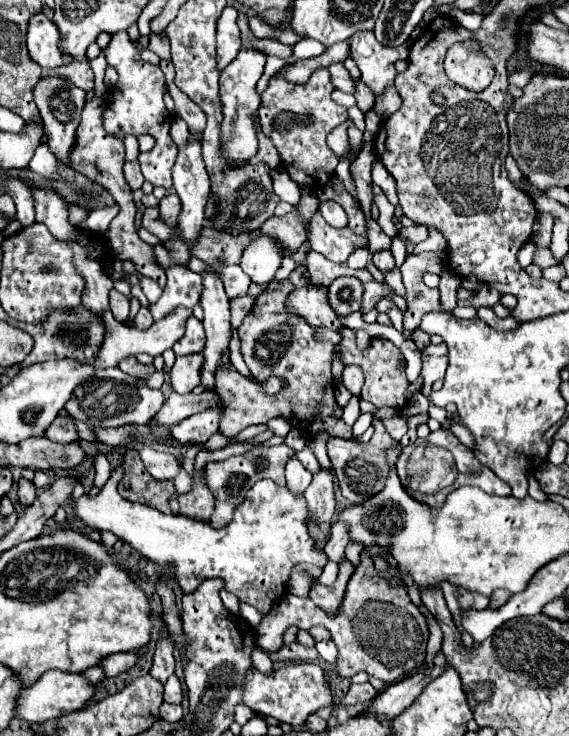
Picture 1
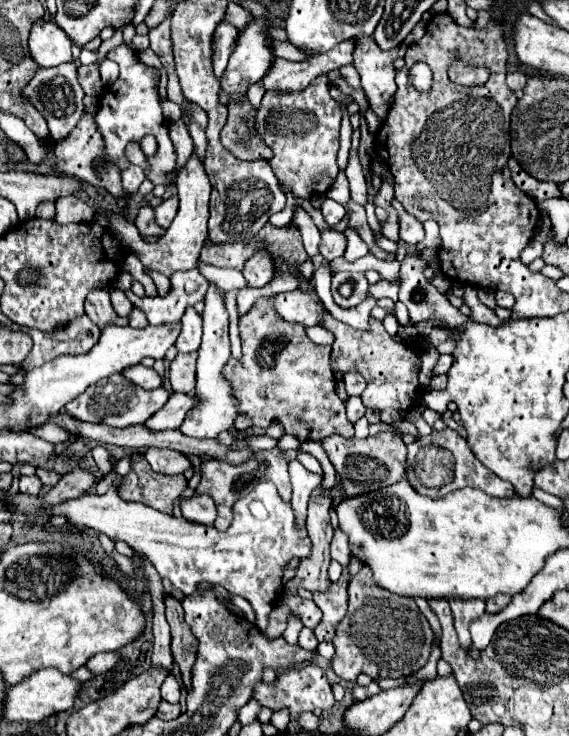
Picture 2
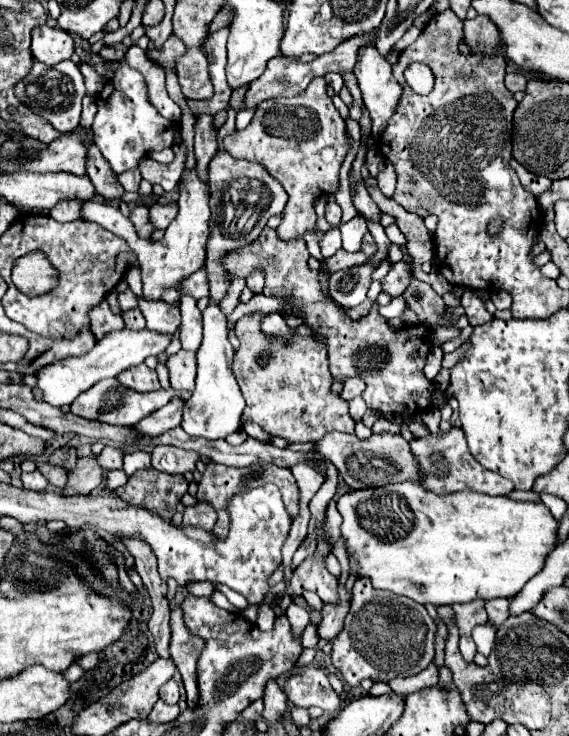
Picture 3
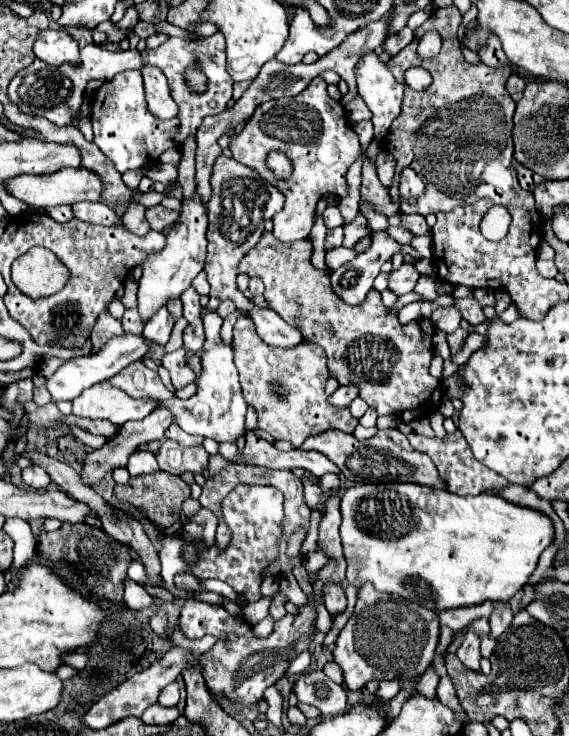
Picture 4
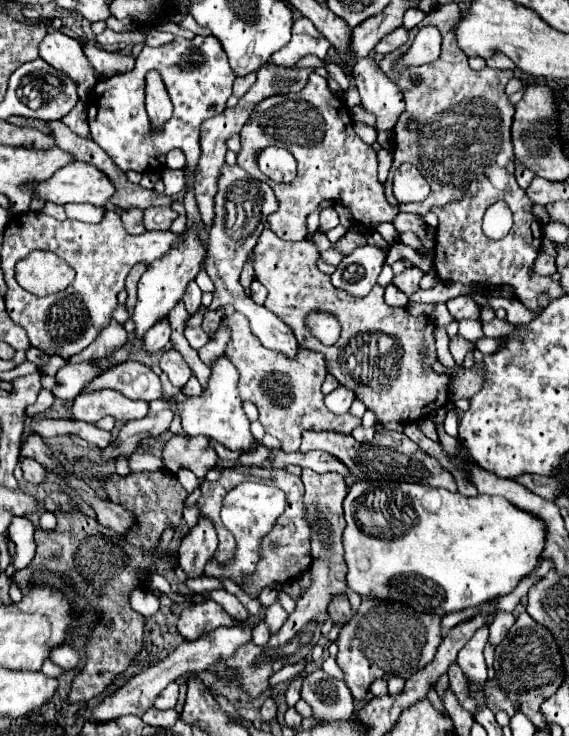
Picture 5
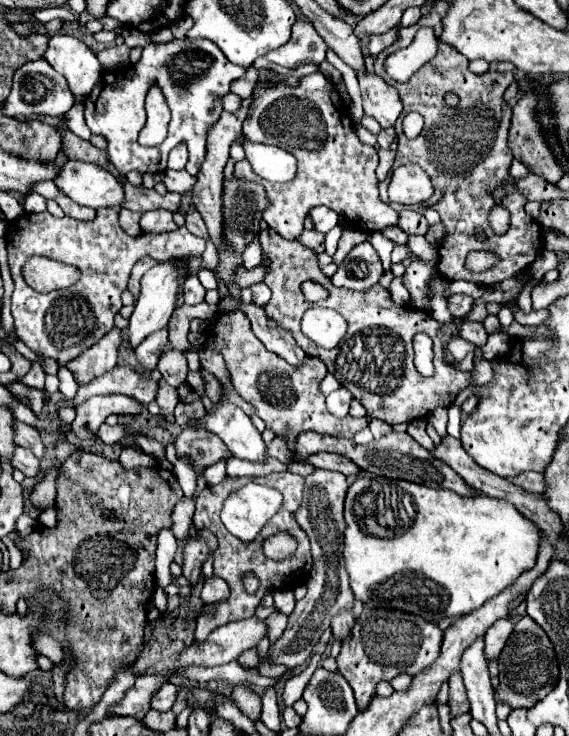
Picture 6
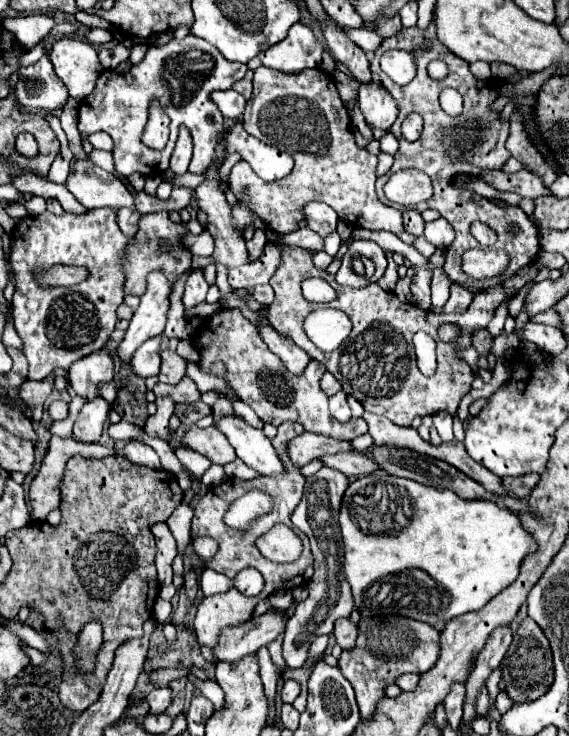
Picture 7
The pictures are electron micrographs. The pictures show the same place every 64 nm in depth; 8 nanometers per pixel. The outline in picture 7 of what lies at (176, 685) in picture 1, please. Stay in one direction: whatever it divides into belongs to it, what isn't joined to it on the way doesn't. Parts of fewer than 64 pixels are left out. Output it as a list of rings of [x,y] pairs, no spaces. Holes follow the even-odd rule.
[[[154,688],[148,694],[148,704],[150,704],[150,712],[152,714],[162,714],[172,702],[172,690],[168,688]]]

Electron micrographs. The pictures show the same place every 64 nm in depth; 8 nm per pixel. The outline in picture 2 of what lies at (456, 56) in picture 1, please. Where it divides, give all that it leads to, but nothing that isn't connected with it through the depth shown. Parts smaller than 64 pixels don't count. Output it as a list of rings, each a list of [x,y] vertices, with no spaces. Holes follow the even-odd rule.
[[[454,60],[448,66],[448,76],[452,82],[458,82],[460,86],[480,86],[486,84],[490,72],[484,66],[470,66],[462,60]]]

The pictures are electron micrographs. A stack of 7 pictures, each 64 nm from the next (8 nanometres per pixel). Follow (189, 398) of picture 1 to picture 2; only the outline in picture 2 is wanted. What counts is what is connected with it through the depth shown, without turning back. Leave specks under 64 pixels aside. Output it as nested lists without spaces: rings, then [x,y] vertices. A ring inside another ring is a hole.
[[[172,392],[168,404],[164,404],[164,408],[160,408],[160,412],[156,412],[156,416],[150,416],[150,418],[146,420],[146,426],[148,426],[150,430],[180,428],[184,416],[186,416],[188,410],[194,408],[194,406],[196,406],[196,396]]]

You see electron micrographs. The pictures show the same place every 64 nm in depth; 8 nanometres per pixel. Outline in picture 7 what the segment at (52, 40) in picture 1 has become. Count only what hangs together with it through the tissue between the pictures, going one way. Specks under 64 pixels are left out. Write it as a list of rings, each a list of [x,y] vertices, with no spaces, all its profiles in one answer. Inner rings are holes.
[[[56,38],[48,58],[54,66],[56,76],[66,84],[74,100],[84,100],[92,90],[102,72],[98,52],[84,40]]]

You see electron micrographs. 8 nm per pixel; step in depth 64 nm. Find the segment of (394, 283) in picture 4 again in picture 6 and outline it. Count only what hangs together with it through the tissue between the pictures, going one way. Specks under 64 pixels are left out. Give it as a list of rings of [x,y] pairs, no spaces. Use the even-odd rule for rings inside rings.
[[[414,260],[408,264],[404,276],[402,276],[402,284],[406,286],[406,290],[412,296],[412,306],[420,308],[420,310],[428,310],[428,300],[424,300],[424,292],[426,292],[426,280],[430,278],[430,274],[436,272],[436,266],[432,262],[422,262],[422,260]]]

